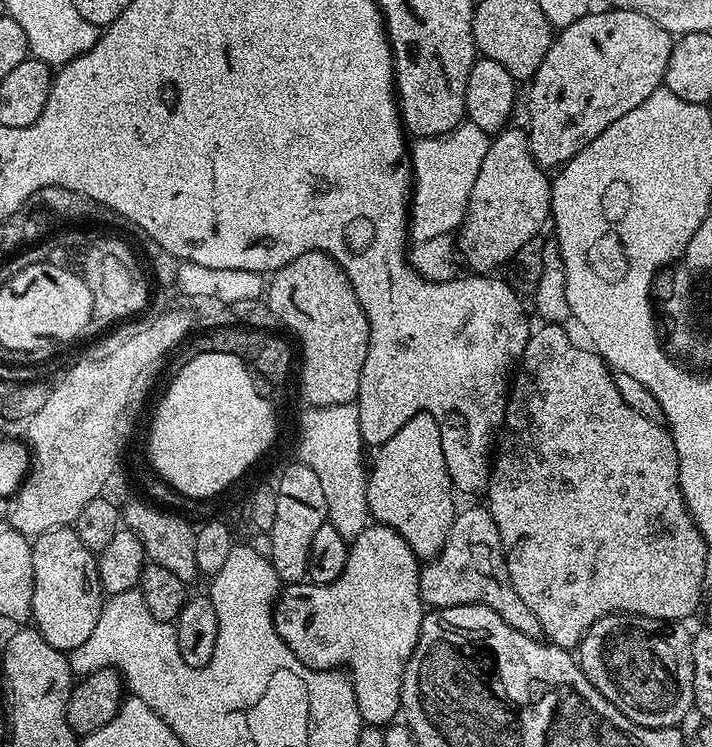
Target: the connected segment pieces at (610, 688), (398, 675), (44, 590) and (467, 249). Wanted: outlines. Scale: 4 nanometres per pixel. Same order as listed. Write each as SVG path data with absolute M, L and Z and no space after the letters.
M617 614L604 616L586 630L578 645L578 663L586 678L630 722L643 728L675 728L683 725L694 705L694 662L691 631L671 620L655 620L645 616Z
M369 523L368 526L354 538L350 540L348 557L346 558L346 570L334 582L329 584L313 584L311 582L301 582L298 584L289 584L276 597L276 606L272 613L272 620L276 623L278 634L282 642L296 657L302 661L308 668L318 668L321 670L344 670L352 681L352 689L358 702L361 721L368 726L387 726L401 715L402 705L400 702L400 687L404 681L404 671L408 665L408 660L414 654L414 646L418 642L420 627L424 621L426 611L425 605L420 598L420 569L418 557L410 550L410 546L402 539L394 528L387 528L385 524Z
M75 527L55 528L32 540L34 602L31 623L58 651L73 652L94 630L102 603L96 556L78 538Z
M509 126L489 143L486 158L482 158L482 170L478 170L478 178L474 178L464 223L458 232L459 251L460 248L464 251L473 273L495 273L495 268L503 269L526 242L541 235L540 227L549 223L551 214L549 173L536 164L527 131Z

